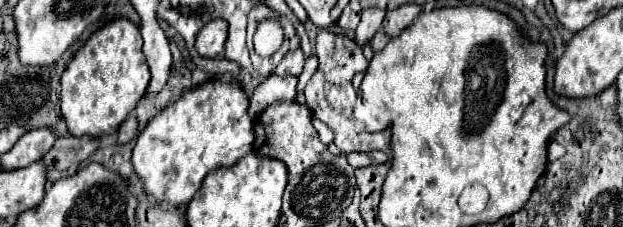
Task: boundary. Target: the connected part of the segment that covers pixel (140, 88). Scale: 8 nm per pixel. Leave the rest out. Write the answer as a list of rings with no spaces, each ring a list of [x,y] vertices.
[[[117,18],[103,26],[101,30],[97,30],[95,34],[91,34],[85,46],[73,56],[73,60],[69,62],[61,76],[61,114],[67,122],[67,130],[71,136],[101,138],[105,134],[115,134],[119,130],[121,122],[143,98],[151,78],[145,56],[141,52],[141,44],[143,40],[139,36],[139,28],[127,18]]]

